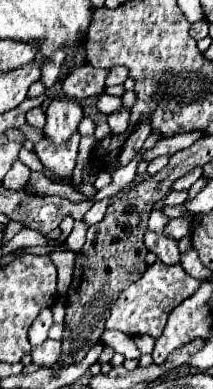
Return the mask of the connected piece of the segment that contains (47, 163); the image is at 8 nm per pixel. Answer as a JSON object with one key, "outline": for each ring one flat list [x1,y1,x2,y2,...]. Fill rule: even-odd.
{"outline":[[74,133,72,141,68,141,68,145,64,145,64,149,52,149,52,145,48,145,48,139,42,139,40,143,34,145,34,151,36,151,40,163,50,171,50,175,56,179,56,183,62,183,62,185,72,183,78,143,80,143,80,133]]}

